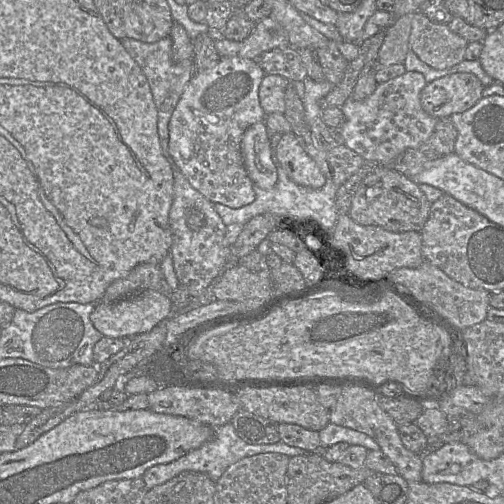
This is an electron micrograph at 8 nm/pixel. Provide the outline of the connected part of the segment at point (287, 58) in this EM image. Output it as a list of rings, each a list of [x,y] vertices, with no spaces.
[[[278,47],[263,53],[258,63],[266,74],[279,75],[290,82],[303,81],[307,76],[298,49],[288,47]]]

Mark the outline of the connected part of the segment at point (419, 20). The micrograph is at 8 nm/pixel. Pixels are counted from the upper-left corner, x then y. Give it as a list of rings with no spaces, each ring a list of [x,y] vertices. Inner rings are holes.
[[[420,11],[412,14],[409,47],[428,66],[437,70],[444,70],[459,64],[465,60],[467,45],[468,42],[452,32],[447,24],[433,23]]]

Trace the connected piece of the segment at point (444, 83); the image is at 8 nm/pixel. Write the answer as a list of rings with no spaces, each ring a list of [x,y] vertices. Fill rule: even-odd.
[[[449,74],[426,84],[420,94],[421,106],[434,118],[450,118],[472,108],[483,97],[483,90],[474,74]]]

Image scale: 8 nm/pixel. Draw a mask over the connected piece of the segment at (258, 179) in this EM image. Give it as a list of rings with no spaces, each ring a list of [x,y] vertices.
[[[264,121],[250,126],[241,141],[241,153],[248,176],[264,190],[274,188],[278,172],[272,160],[271,143]]]

